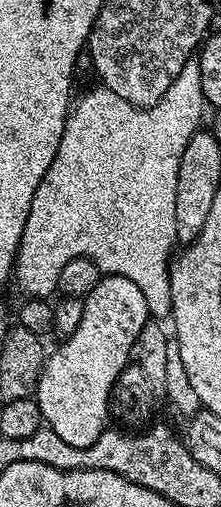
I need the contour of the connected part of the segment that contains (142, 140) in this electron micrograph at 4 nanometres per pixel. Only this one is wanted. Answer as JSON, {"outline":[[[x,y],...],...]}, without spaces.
{"outline":[[[185,71],[173,79],[169,86],[169,91],[161,100],[151,105],[147,109],[141,109],[138,105],[129,103],[121,99],[121,95],[116,95],[114,91],[109,91],[101,83],[96,84],[96,89],[91,89],[83,98],[74,102],[73,108],[67,114],[65,131],[61,135],[61,147],[57,147],[57,155],[53,155],[53,163],[49,163],[49,171],[45,171],[45,179],[37,187],[33,195],[33,207],[29,207],[29,219],[25,219],[25,231],[21,235],[19,252],[21,254],[21,269],[23,265],[23,289],[27,292],[26,296],[31,299],[47,299],[56,292],[59,284],[59,276],[71,259],[84,257],[89,259],[99,269],[100,274],[114,275],[133,279],[137,287],[145,295],[145,303],[150,320],[156,321],[161,326],[166,326],[171,321],[171,312],[173,311],[173,295],[171,294],[171,262],[173,252],[171,248],[177,245],[177,171],[181,167],[181,155],[193,139],[193,135],[200,132],[203,121],[203,109],[205,102],[203,92],[201,91],[201,75],[197,71]]]}

